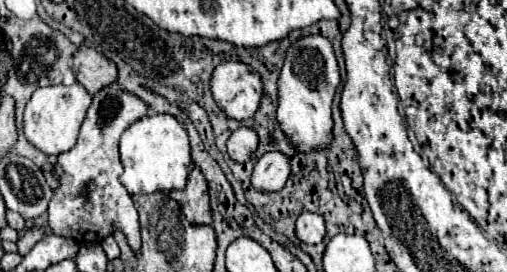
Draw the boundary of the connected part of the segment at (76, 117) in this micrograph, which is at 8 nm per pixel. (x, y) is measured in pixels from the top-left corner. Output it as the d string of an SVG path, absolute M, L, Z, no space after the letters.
M74 82L72 86L46 86L46 88L38 88L32 98L28 100L26 108L24 108L24 136L26 140L40 152L48 154L48 156L58 156L62 152L68 152L78 138L78 130L80 124L86 116L86 110L92 102L92 96L78 84Z

